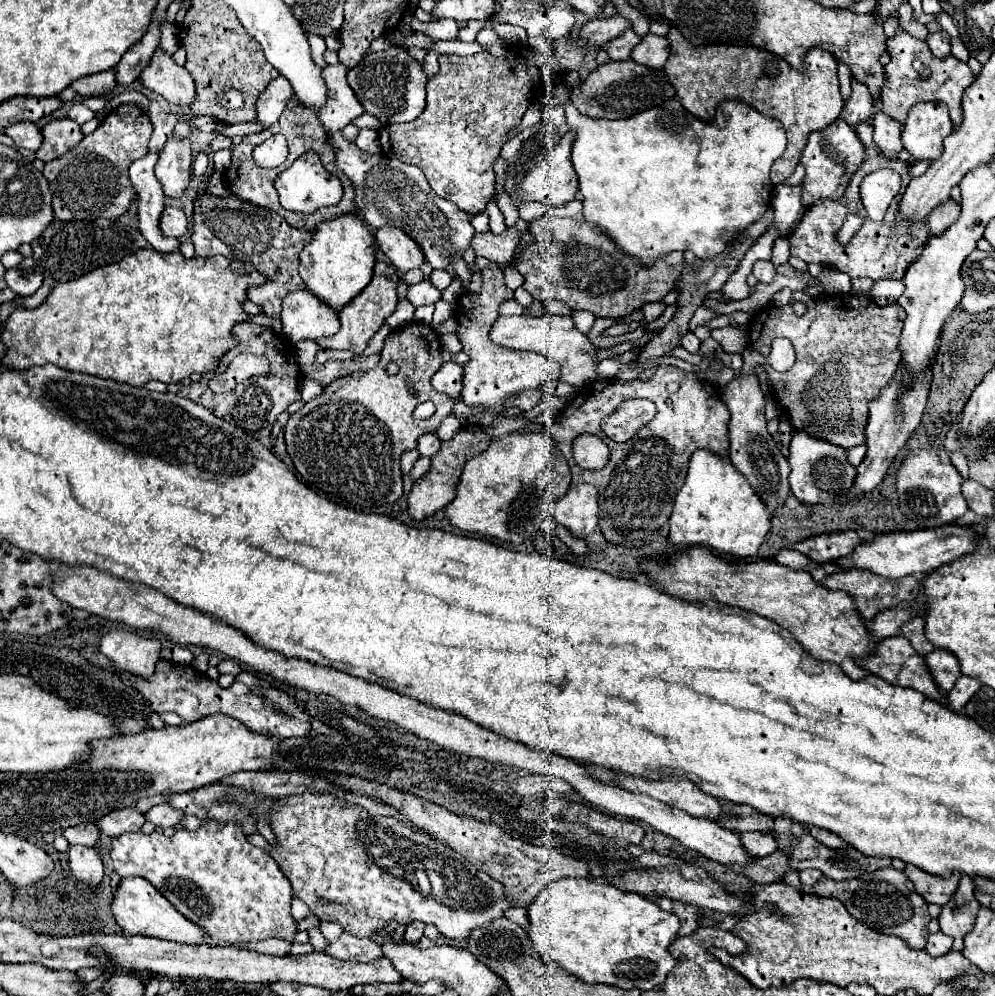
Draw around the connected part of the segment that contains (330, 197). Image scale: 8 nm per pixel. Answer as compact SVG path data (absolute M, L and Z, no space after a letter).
M304 153L302 157L298 157L286 171L282 171L276 177L274 187L280 193L282 207L284 209L294 209L294 211L300 211L300 213L314 213L316 209L336 205L342 199L342 183L340 183L340 179L330 175L322 167L316 153Z

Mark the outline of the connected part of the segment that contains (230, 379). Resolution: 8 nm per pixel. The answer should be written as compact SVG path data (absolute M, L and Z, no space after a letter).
M242 353L238 357L234 357L234 361L228 365L228 369L220 375L214 375L208 381L208 387L214 393L224 393L234 389L234 385L250 379L250 377L268 377L270 375L270 361L266 357L256 357L252 353Z

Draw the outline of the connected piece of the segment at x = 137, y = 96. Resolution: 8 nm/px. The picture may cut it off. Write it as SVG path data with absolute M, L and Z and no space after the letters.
M132 89L132 91L124 91L124 93L108 99L104 111L112 111L114 107L118 107L118 105L122 105L122 103L132 103L132 105L138 105L138 107L142 107L142 109L148 109L148 107L150 107L150 99L148 99L142 91Z

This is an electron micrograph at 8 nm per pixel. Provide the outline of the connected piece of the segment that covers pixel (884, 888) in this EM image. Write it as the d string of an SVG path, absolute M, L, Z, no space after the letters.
M882 869L868 873L858 879L848 879L848 881L834 881L830 877L820 877L816 885L812 885L812 891L816 895L826 895L842 901L842 905L848 909L848 913L862 923L866 923L872 931L882 933L882 935L896 935L908 943L912 949L924 949L926 939L928 939L928 923L930 923L930 913L928 913L928 903L914 893L914 889L908 885L908 879L904 873L892 875L892 869Z

